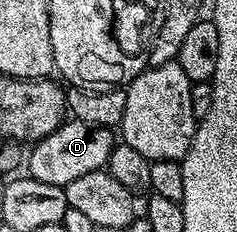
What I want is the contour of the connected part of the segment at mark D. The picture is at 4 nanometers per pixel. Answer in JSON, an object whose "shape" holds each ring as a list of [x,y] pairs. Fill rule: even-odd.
{"shape":[[[76,118],[63,121],[55,131],[48,133],[48,137],[38,140],[29,148],[29,178],[64,189],[76,181],[76,177],[84,177],[84,173],[103,170],[115,145],[116,135],[109,127],[88,125]]]}

